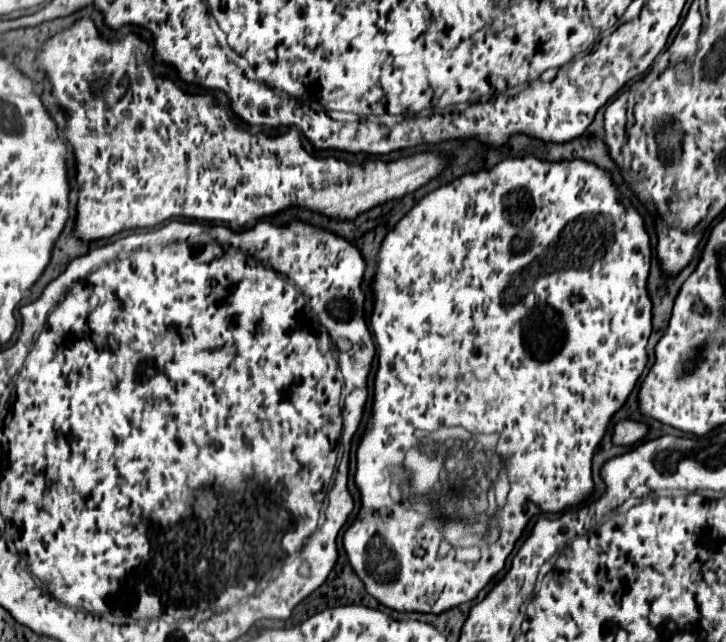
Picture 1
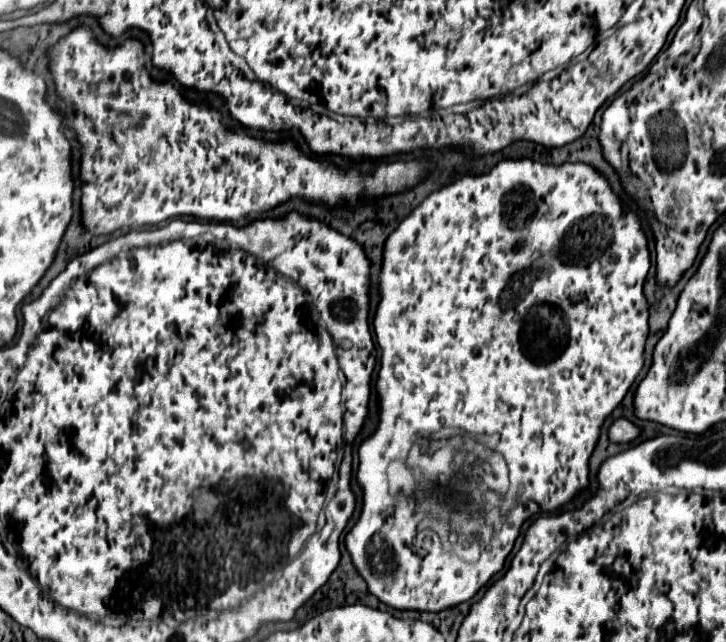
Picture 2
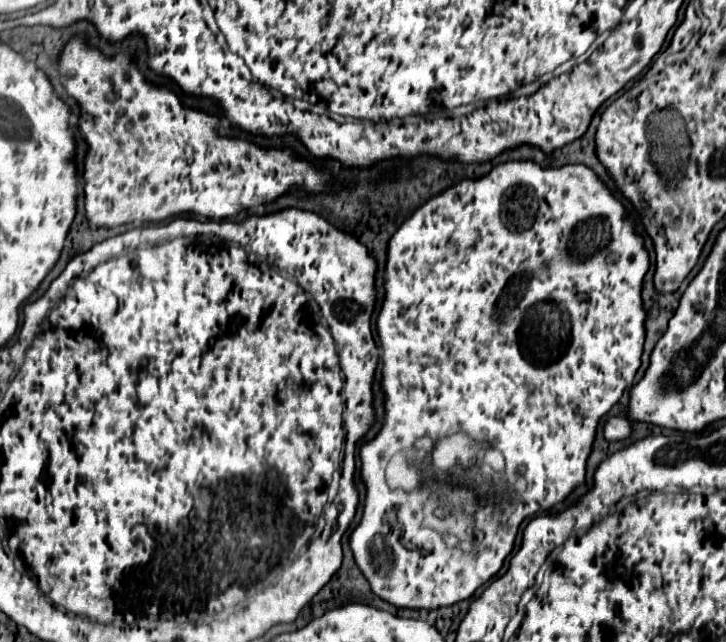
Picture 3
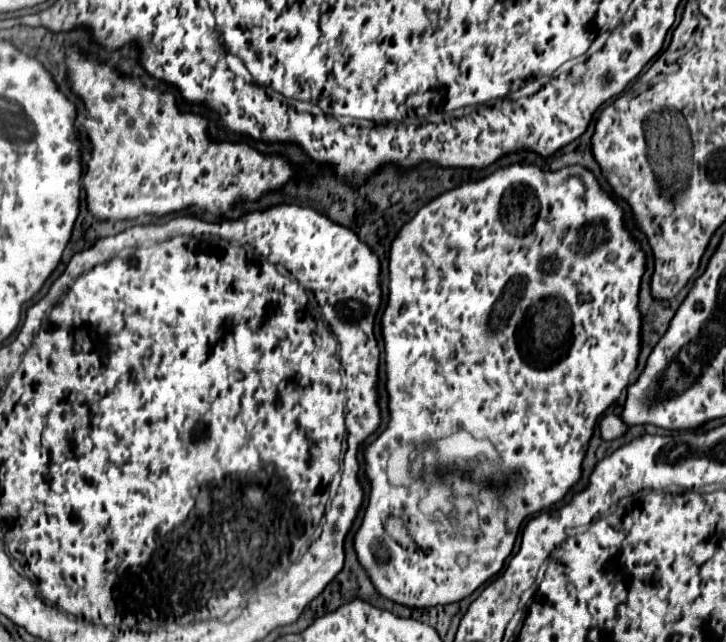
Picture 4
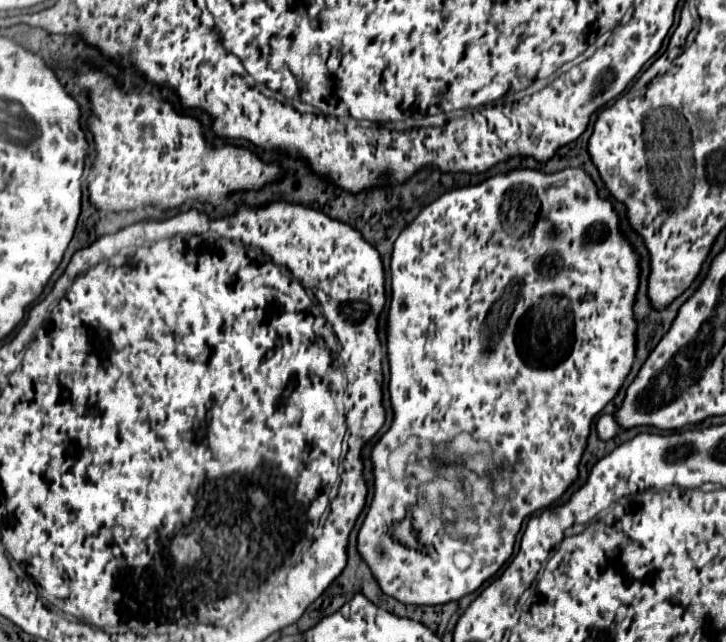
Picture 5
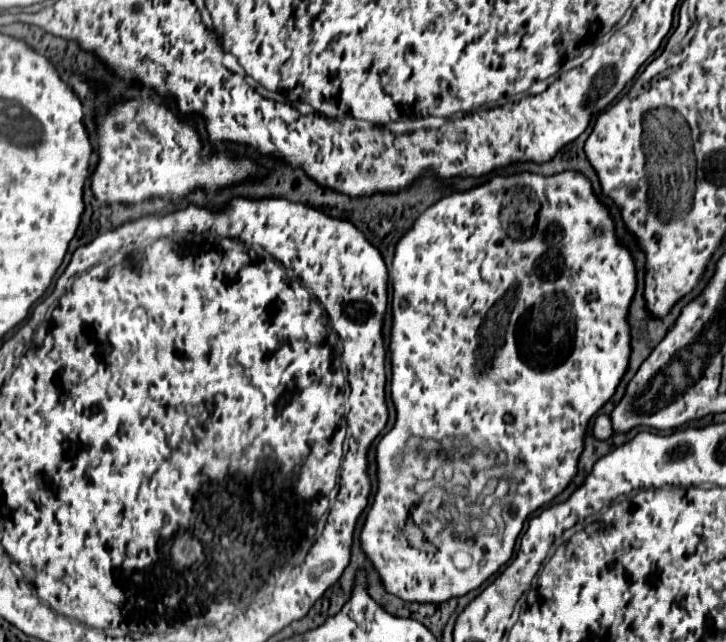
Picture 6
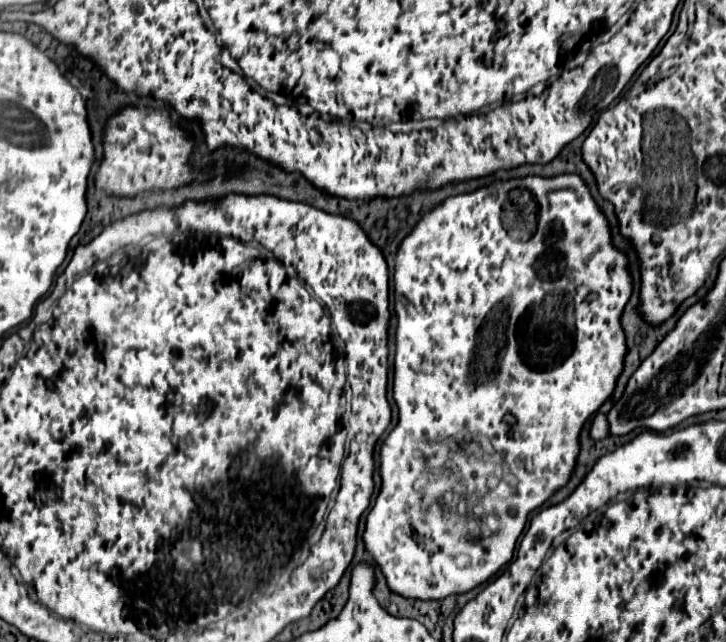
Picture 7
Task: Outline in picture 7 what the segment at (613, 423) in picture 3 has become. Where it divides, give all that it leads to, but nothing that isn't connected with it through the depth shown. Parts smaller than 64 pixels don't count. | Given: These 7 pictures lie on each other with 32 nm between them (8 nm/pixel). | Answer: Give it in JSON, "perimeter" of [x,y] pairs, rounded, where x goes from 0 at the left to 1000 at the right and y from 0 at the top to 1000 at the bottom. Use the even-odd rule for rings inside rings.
{"perimeter":[[[821,642],[818,645],[818,654],[813,660],[813,682],[815,685],[832,685],[837,679],[837,657],[835,657],[835,648]]]}

